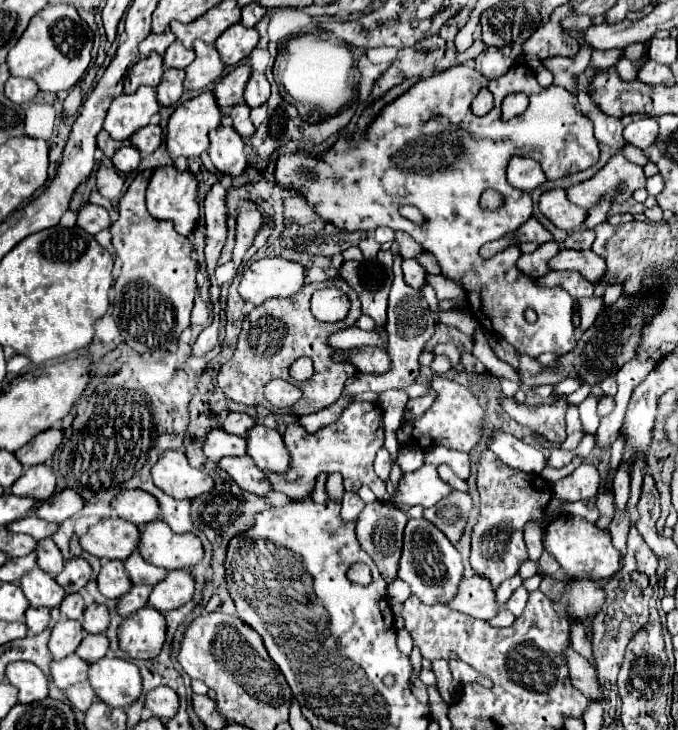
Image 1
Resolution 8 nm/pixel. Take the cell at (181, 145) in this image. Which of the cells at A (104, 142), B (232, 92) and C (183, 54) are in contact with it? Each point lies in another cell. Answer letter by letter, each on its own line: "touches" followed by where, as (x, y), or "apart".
A: apart
B: touches (215, 100)
C: apart

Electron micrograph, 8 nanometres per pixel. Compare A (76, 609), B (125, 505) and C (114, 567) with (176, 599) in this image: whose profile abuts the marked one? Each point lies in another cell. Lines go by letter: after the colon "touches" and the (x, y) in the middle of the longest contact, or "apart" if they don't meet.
A: apart
B: apart
C: apart

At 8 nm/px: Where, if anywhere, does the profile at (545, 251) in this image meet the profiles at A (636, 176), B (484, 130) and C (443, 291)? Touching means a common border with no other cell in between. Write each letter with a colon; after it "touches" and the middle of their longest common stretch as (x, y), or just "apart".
A: apart
B: touches (519, 269)
C: apart

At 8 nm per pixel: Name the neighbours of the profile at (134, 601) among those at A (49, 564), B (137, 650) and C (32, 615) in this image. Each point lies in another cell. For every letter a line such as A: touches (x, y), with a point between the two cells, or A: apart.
A: apart
B: touches (135, 612)
C: apart

